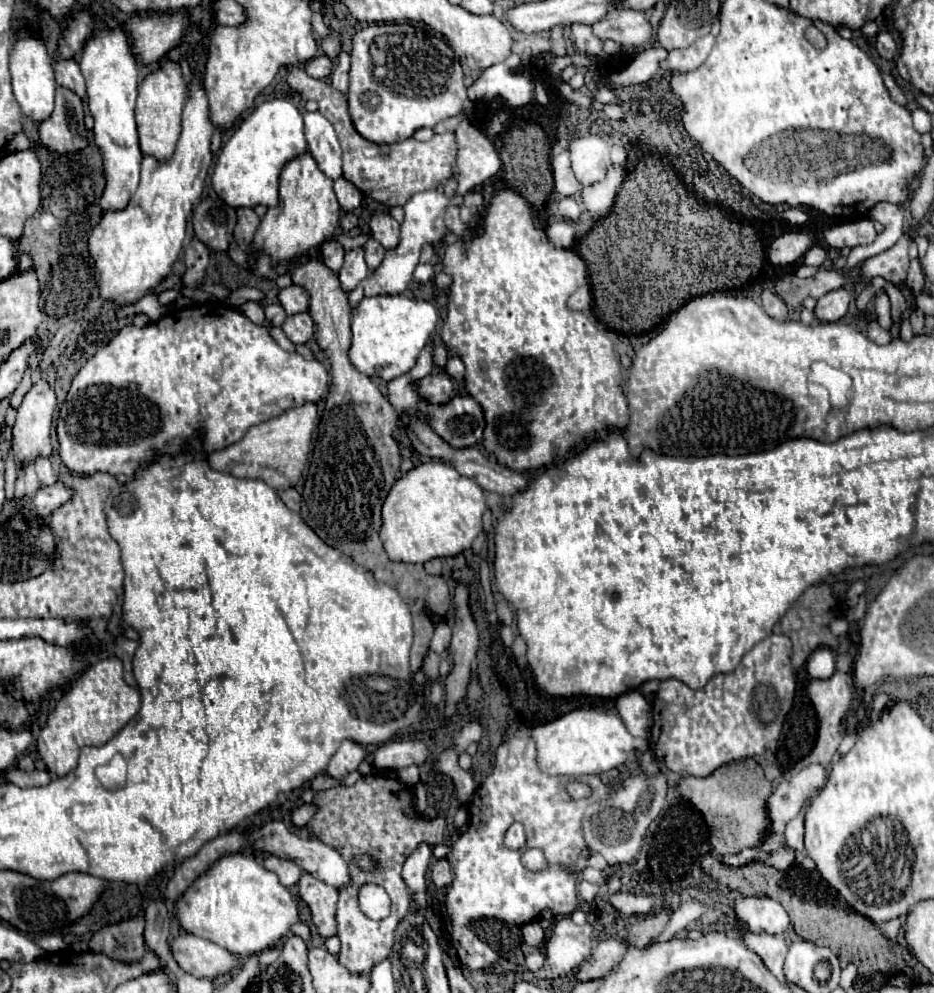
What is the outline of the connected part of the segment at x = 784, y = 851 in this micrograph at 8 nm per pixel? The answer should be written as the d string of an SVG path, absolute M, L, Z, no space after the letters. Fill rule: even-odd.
M781 845L775 853L771 853L771 857L765 857L763 861L755 861L755 863L765 863L777 869L789 869L795 863L795 851L787 849L787 845Z

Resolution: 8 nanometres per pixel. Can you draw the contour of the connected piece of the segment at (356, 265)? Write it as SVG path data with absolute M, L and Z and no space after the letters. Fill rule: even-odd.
M353 249L349 253L345 253L345 263L339 271L339 283L341 283L341 289L345 293L353 291L365 277L369 275L369 269L365 265L365 255L363 255L363 249Z

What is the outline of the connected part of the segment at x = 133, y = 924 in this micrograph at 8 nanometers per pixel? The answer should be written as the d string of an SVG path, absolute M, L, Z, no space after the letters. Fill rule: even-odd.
M139 913L131 919L99 929L91 937L89 949L95 953L105 953L107 957L117 961L137 961L145 953L143 929L145 929L145 915Z

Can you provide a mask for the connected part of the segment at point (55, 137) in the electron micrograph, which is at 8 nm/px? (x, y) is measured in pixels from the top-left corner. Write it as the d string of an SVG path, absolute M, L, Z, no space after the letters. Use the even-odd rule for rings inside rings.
M57 87L55 111L51 119L39 125L39 139L43 147L55 153L77 153L87 145L89 133L83 123L81 99L63 87Z

